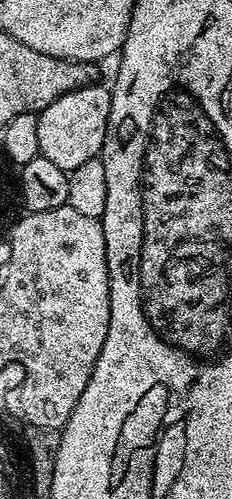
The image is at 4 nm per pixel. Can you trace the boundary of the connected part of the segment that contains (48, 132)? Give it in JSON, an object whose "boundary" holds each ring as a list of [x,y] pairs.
{"boundary":[[[90,85],[71,93],[63,93],[59,101],[51,101],[37,115],[40,158],[59,165],[66,173],[79,169],[83,161],[100,156],[111,113],[111,91],[108,86]]]}

